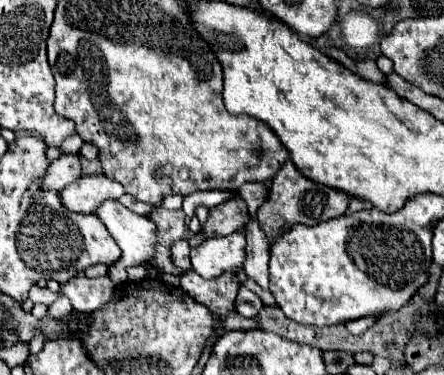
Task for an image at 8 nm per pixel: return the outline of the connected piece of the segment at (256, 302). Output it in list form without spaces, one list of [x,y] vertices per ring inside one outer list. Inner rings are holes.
[[[244,285],[238,291],[236,297],[236,309],[244,309],[244,317],[254,317],[254,313],[258,313],[258,309],[262,309],[262,301],[256,293],[252,293],[250,289],[246,289]]]

